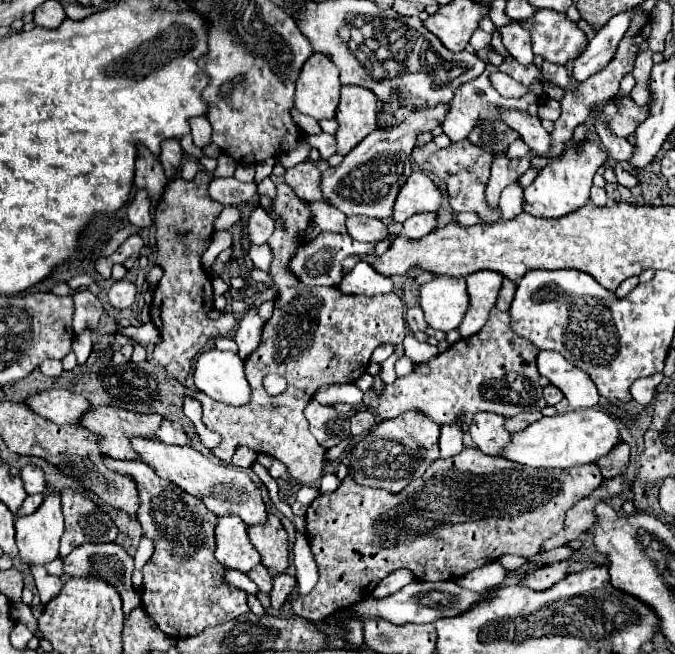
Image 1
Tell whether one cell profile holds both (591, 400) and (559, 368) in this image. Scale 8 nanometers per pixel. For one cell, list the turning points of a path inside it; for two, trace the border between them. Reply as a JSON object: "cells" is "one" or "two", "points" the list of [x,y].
{"cells":"one","points":[[565,377]]}

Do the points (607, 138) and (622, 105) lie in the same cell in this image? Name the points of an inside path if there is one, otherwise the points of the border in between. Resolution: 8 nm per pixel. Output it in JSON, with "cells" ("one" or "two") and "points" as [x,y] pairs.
{"cells":"two","points":[[601,108],[604,117],[606,118],[607,128],[611,131],[611,134],[627,138]]}

